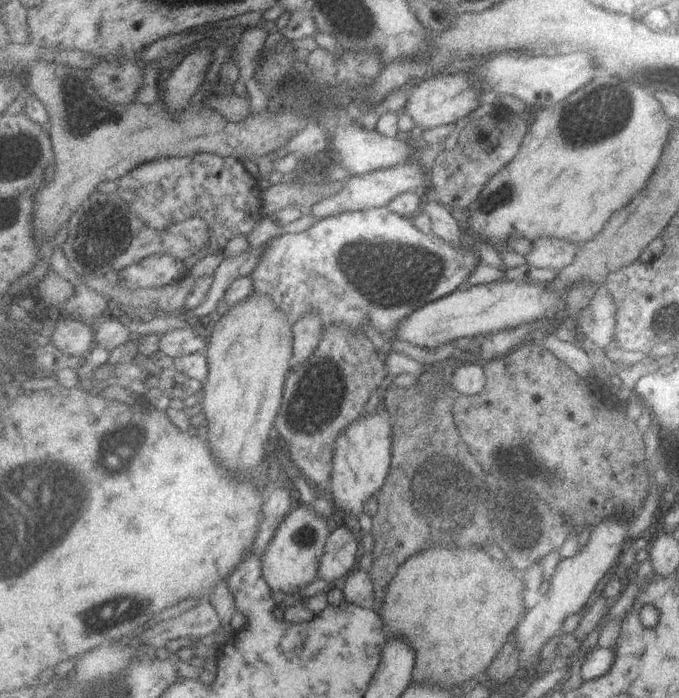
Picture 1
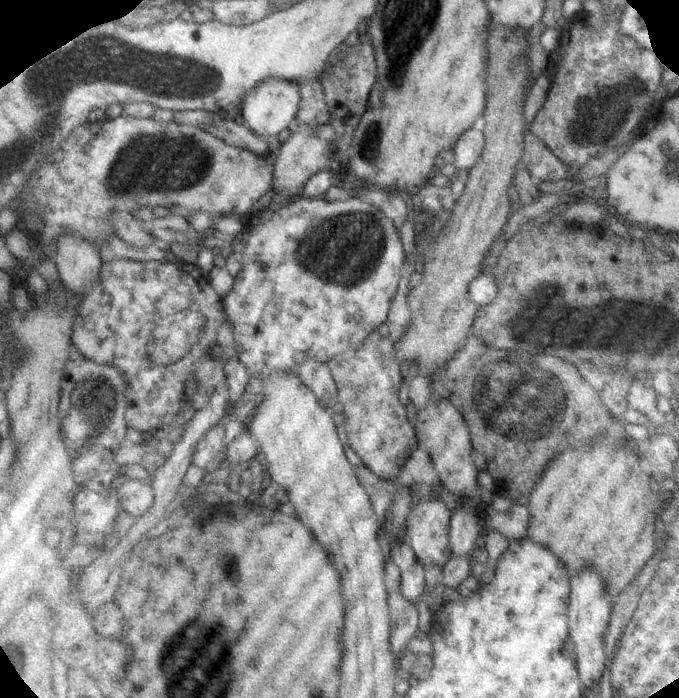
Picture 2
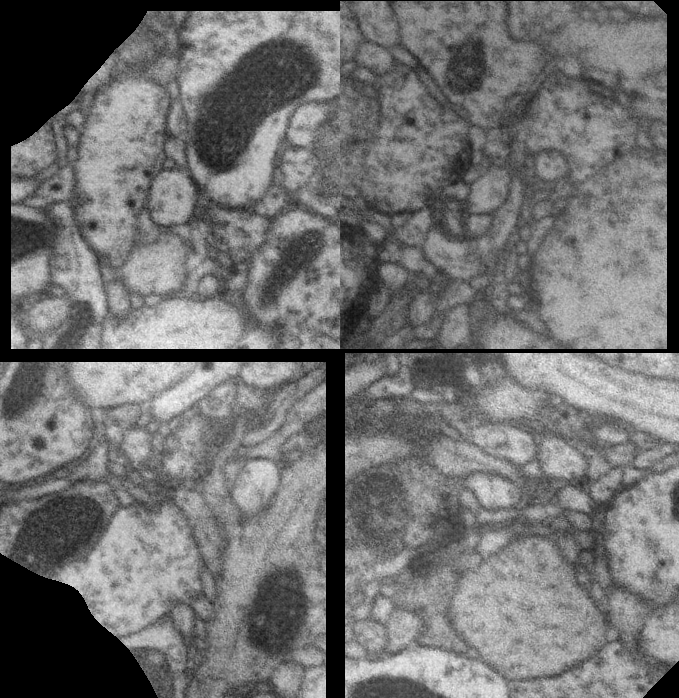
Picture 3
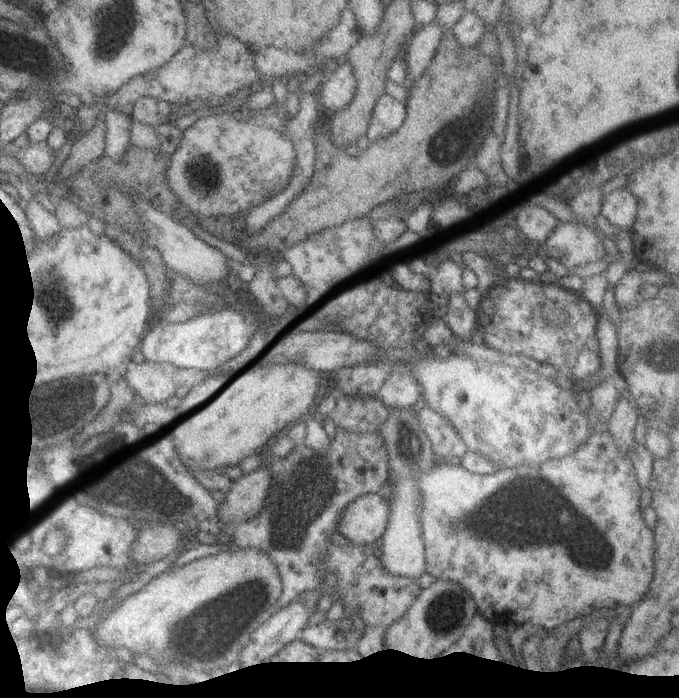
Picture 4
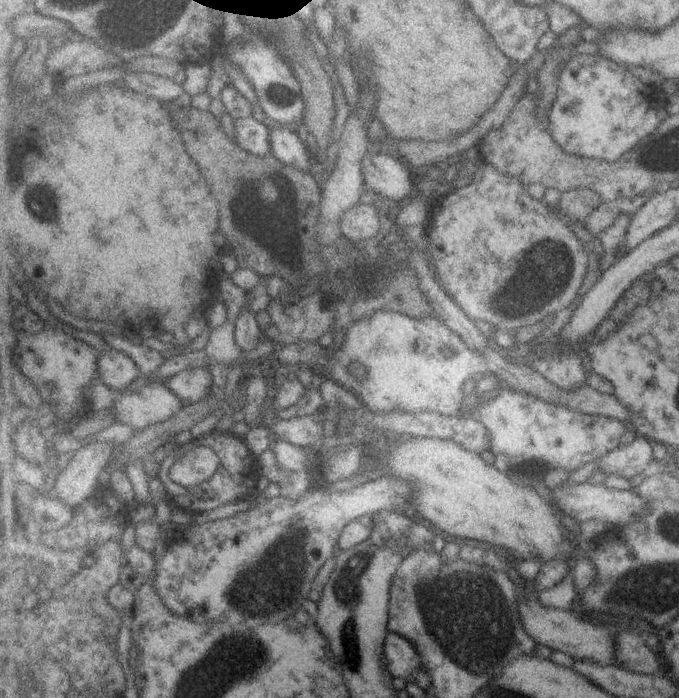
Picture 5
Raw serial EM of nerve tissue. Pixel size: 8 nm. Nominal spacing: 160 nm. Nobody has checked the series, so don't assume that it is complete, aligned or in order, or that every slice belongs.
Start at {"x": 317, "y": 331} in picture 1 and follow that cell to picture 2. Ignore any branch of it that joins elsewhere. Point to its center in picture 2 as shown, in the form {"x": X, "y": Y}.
{"x": 315, "y": 374}

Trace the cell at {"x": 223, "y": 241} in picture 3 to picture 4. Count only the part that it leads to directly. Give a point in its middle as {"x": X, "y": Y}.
{"x": 361, "y": 415}

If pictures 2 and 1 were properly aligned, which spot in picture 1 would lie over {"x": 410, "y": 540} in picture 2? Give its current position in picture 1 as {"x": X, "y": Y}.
{"x": 267, "y": 542}

